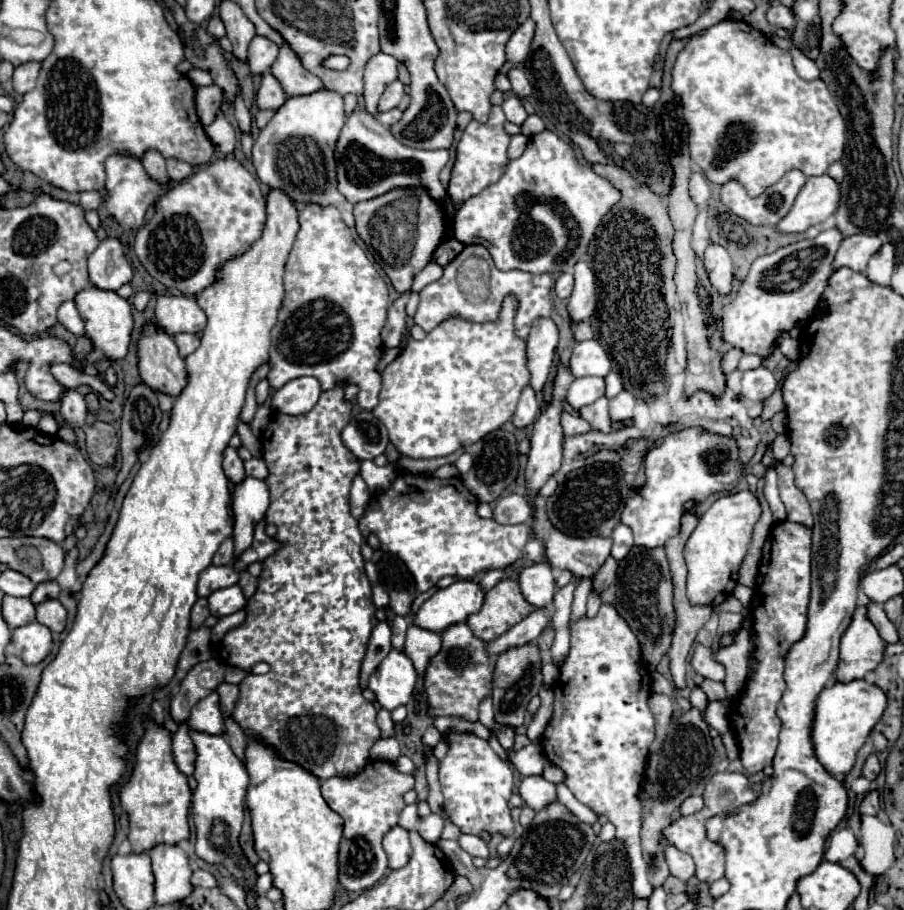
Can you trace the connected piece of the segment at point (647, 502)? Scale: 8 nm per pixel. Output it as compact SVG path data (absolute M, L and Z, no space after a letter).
M700 427L664 437L660 447L646 453L644 469L646 483L632 491L620 521L632 527L634 543L646 549L662 547L670 537L678 535L680 517L688 499L704 501L710 493L730 491L742 477L742 463L738 461L734 439L706 433Z

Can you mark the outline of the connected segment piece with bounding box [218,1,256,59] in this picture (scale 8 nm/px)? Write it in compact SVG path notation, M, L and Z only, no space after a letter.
M220 1L218 11L220 11L220 19L222 19L224 25L226 25L228 39L230 39L232 45L234 45L234 51L232 51L232 53L234 53L238 59L246 59L248 43L250 43L252 37L256 35L256 33L254 33L254 25L244 17L242 9L240 9L234 1Z

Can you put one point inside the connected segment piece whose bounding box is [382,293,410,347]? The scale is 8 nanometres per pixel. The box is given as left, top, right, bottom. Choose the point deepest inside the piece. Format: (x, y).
(396, 321)

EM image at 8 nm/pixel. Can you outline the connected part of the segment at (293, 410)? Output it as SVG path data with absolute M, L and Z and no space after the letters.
M298 377L288 381L284 387L276 389L270 405L276 413L302 415L308 413L322 393L320 381L316 377Z

